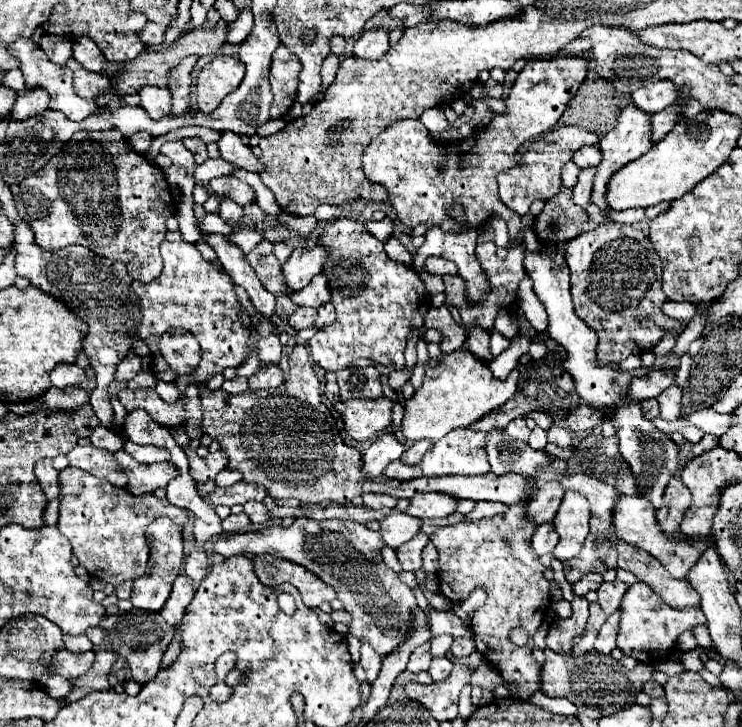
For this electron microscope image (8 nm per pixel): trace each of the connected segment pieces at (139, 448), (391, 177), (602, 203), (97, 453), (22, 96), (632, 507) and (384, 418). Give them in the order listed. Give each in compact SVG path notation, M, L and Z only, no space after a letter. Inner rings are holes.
M131 441L125 443L125 451L137 461L137 463L157 463L157 461L167 461L167 449L163 447L153 447L153 445L135 445Z
M556 55L551 59L529 59L505 101L507 113L497 115L491 125L477 131L477 137L471 135L469 139L443 145L431 137L421 121L403 119L387 127L367 145L363 151L363 171L371 183L387 189L389 203L405 227L425 223L427 227L441 225L445 231L457 231L459 225L447 217L447 209L453 203L461 203L469 227L481 227L497 213L507 221L509 235L515 237L521 231L521 217L501 203L497 195L497 173L517 165L519 145L555 127L569 99L587 79L587 69L586 57ZM439 163L447 169L439 169Z
M627 105L621 115L619 115L619 123L613 131L609 131L601 141L599 141L599 149L603 153L603 161L599 163L597 171L595 171L595 181L593 181L593 193L591 193L591 203L597 205L601 210L610 210L605 199L605 192L607 191L607 183L611 179L611 175L615 175L621 167L625 167L627 163L639 159L641 155L645 155L653 143L649 139L651 135L651 123L649 123L651 115L643 113L641 109L637 109L635 105Z
M77 445L67 453L67 459L71 461L73 467L89 471L99 479L107 479L113 485L121 485L121 487L127 485L127 477L123 475L123 469L119 467L117 459L113 457L113 453L105 449L97 449L93 445L85 445L85 447Z
M25 89L17 95L15 107L11 111L11 119L23 121L35 115L41 115L49 109L49 95L43 89Z
M621 497L617 501L617 509L613 513L613 531L615 531L617 539L637 545L637 547L649 551L651 555L655 555L655 559L659 559L663 563L663 567L675 579L683 579L687 575L687 571L691 571L691 567L695 567L699 555L703 555L703 549L707 549L713 539L713 535L709 535L705 539L695 537L695 543L675 543L675 539L663 535L663 529L659 527L659 523L655 523L655 511L647 503L647 499L637 499L637 497Z
M387 397L375 401L351 399L349 403L339 401L335 409L345 423L347 435L355 441L365 441L391 425L393 403Z

